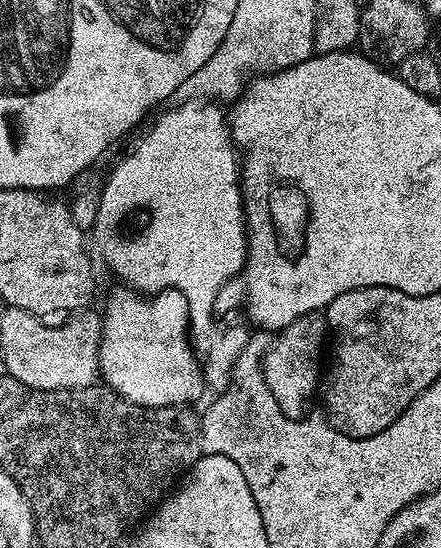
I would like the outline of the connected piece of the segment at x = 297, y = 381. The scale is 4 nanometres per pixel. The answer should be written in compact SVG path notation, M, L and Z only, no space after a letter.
M322 314L303 315L293 321L284 331L274 336L271 348L263 356L263 380L273 393L273 401L281 405L290 419L298 419L304 414L307 402L316 398L321 383L319 358L323 355L323 338L328 338L327 321Z

